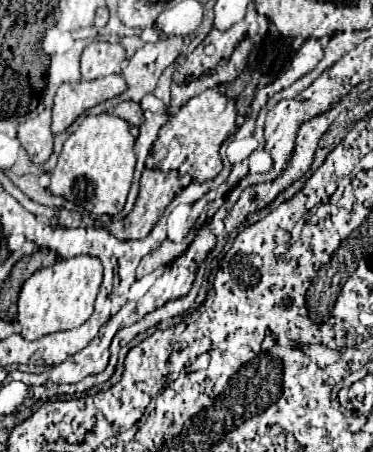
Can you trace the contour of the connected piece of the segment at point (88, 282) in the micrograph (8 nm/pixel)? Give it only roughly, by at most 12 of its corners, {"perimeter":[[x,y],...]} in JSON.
{"perimeter":[[58,260],[18,298],[24,340],[82,326],[102,264]]}

